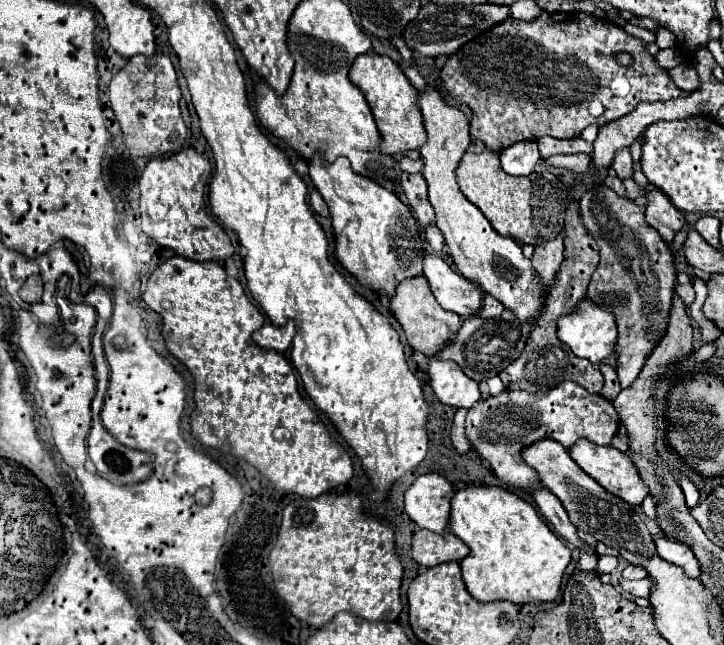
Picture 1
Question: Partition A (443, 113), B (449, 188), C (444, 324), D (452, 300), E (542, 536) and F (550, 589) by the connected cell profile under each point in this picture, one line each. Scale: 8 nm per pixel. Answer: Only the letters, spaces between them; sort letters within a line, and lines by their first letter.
A B
C
D
E F

